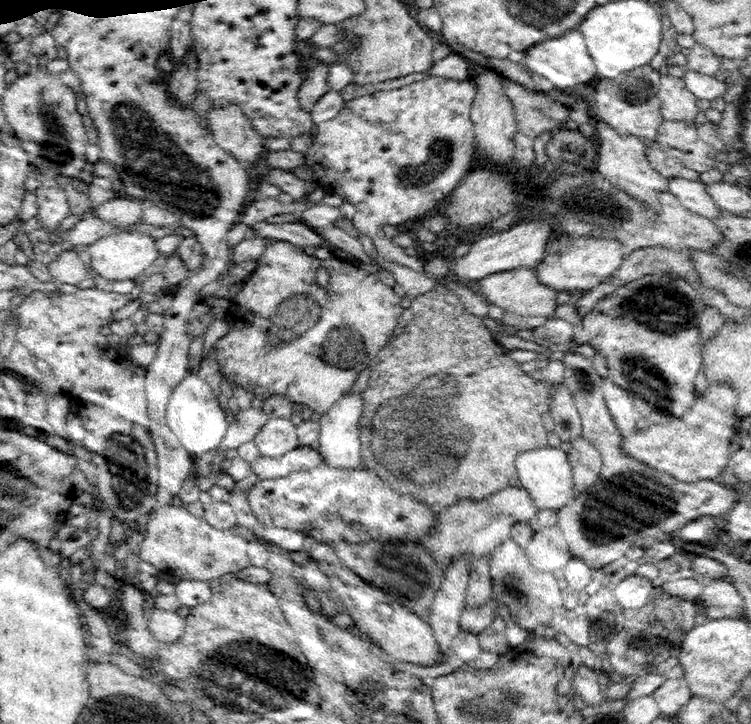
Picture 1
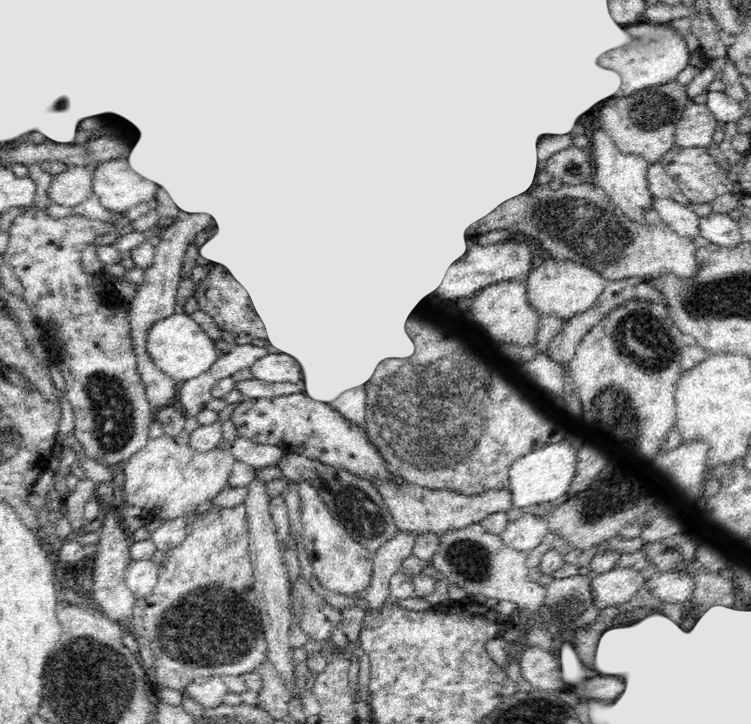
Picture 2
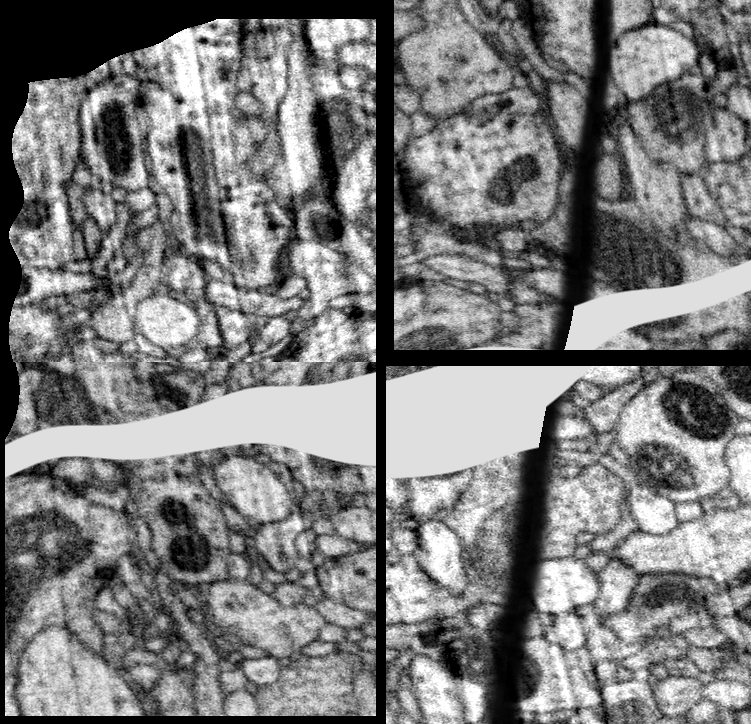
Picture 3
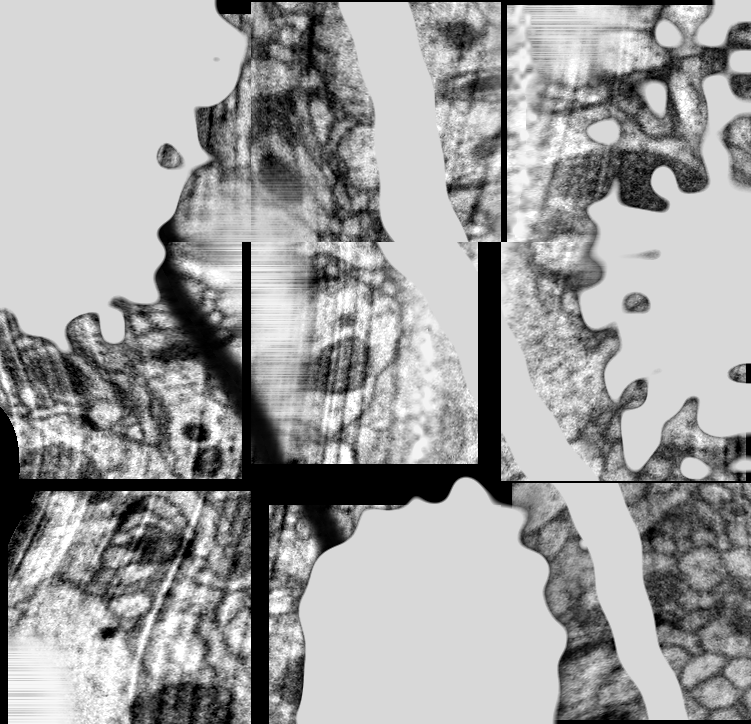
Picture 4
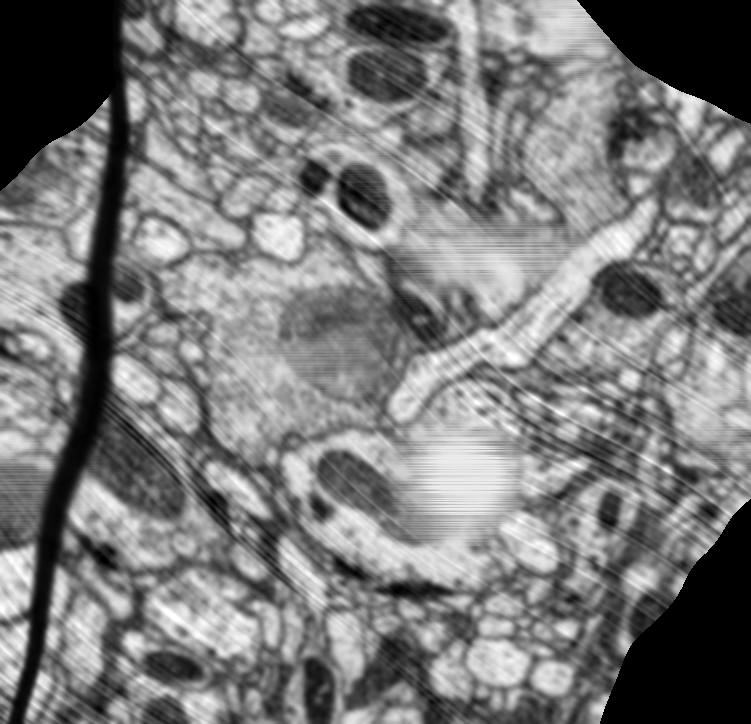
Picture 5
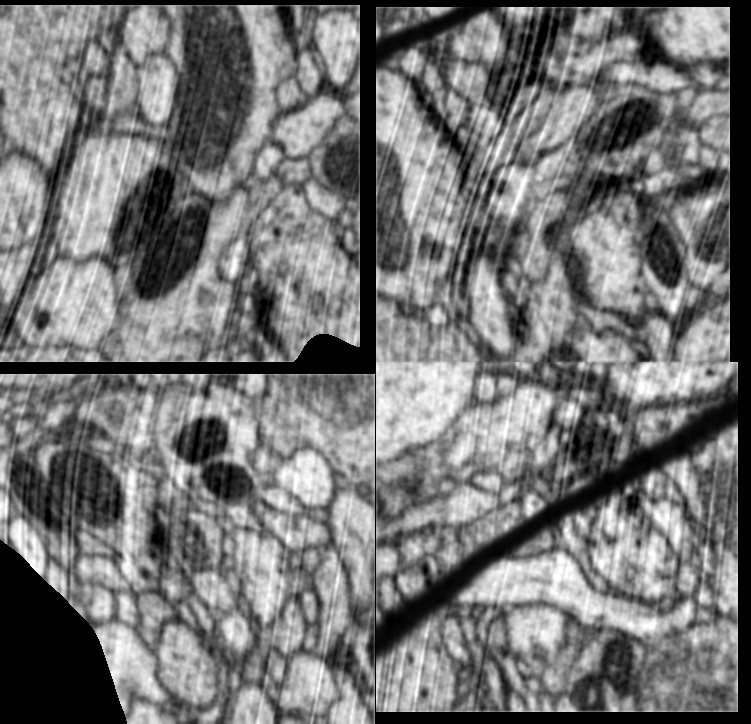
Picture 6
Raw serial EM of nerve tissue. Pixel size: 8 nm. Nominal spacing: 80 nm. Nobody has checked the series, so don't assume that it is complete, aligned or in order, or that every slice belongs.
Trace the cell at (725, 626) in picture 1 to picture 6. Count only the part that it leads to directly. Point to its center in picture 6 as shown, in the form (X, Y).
(186, 669)

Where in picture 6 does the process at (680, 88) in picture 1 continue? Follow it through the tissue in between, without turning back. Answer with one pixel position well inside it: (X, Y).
(330, 205)

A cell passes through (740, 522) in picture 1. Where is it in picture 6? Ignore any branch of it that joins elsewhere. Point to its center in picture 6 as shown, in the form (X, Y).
(310, 684)

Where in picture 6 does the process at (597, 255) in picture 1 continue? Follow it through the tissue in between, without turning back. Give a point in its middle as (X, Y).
(156, 87)

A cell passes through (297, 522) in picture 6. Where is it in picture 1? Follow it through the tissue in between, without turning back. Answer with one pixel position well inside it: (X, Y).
(586, 459)

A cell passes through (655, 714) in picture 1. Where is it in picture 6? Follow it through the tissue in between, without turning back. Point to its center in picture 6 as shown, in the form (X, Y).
(97, 605)

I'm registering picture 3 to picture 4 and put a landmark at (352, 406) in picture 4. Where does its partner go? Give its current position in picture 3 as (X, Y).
(446, 492)

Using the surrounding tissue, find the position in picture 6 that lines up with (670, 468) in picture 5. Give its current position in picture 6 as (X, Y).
(585, 411)

